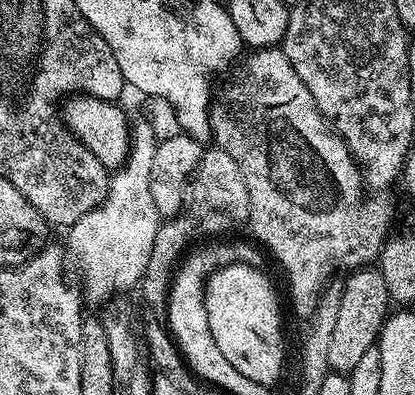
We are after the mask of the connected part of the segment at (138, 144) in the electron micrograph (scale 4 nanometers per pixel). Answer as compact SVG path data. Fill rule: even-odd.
M145 120L138 124L136 121L129 137L129 156L110 175L105 200L83 214L79 222L68 225L69 237L63 240L63 244L71 257L72 267L74 264L81 271L79 284L88 303L90 300L91 303L100 305L114 293L122 293L119 291L123 288L136 289L144 277L157 233L153 229L153 215L157 211L155 202L151 199L151 158L155 158L158 143L156 130Z

